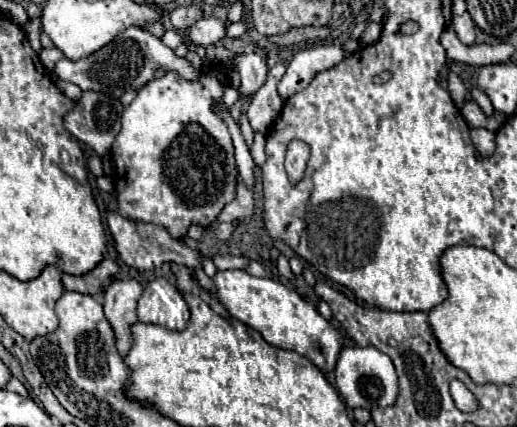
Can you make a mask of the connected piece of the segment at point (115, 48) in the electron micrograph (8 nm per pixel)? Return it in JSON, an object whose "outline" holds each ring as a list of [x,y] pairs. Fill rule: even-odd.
{"outline":[[[129,26],[125,28],[111,44],[103,46],[101,50],[93,52],[87,58],[81,58],[77,62],[63,58],[55,62],[53,72],[67,82],[77,84],[81,90],[93,90],[93,92],[105,92],[109,96],[121,96],[127,90],[139,90],[143,88],[149,80],[153,80],[155,70],[175,70],[179,72],[185,80],[195,80],[199,72],[191,68],[191,64],[185,58],[177,58],[171,48],[167,48],[161,38],[153,36],[149,30],[139,28],[139,26]]]}

